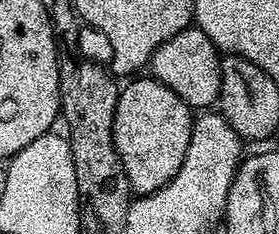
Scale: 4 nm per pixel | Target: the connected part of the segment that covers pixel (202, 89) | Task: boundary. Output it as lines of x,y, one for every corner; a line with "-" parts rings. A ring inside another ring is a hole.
196,26
185,28
175,38
161,44
150,60
149,70
154,79
175,90
175,94
179,94
190,109
212,107
221,95
221,54
207,34
203,34

